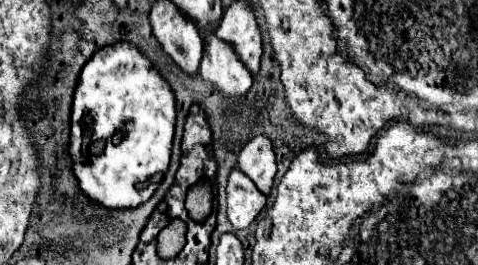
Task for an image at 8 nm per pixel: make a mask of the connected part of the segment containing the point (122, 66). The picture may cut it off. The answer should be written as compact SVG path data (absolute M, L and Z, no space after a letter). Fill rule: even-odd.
M118 41L98 49L92 59L84 65L72 103L72 137L70 137L70 155L74 161L74 175L80 183L80 189L98 205L110 209L132 209L148 201L158 183L162 181L168 163L170 149L176 127L176 97L166 79L150 65L150 59L140 53L136 45ZM116 133L122 133L124 139L120 145L112 143Z

